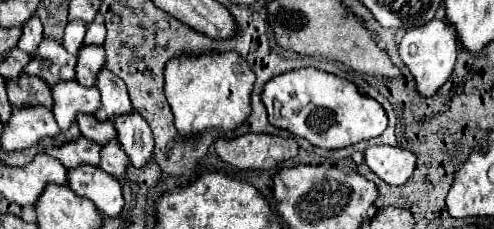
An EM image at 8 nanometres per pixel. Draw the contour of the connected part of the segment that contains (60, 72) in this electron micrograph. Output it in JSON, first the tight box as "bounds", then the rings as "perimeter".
{"bounds":[25,37,75,85],"perimeter":[[[43,37],[35,55],[25,65],[25,73],[43,77],[47,85],[55,85],[55,81],[73,81],[75,79],[75,55],[65,51],[61,43],[55,39]]]}

